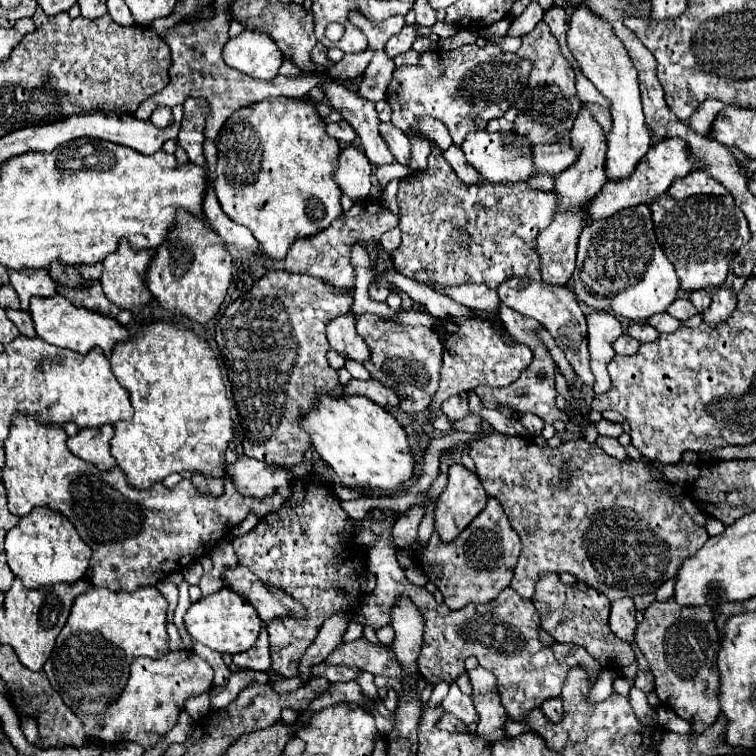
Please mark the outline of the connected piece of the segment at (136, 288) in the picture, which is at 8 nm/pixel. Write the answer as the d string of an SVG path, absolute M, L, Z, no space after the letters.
M122 241L118 251L102 261L104 271L100 283L106 291L106 297L114 305L122 309L134 309L138 305L150 303L144 277L148 265L152 263L152 257L154 251L132 251L128 241Z

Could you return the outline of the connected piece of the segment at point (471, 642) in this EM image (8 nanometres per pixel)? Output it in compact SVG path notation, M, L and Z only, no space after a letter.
M372 511L374 521L366 521L364 527L378 535L378 541L368 549L368 569L376 573L378 583L372 593L360 595L360 607L362 613L374 629L392 625L392 609L398 603L398 597L406 597L416 603L418 611L424 617L424 643L418 655L418 671L426 677L430 683L448 681L452 683L458 675L462 675L464 659L474 655L478 663L492 671L498 679L498 691L502 705L506 709L506 715L512 721L526 723L528 713L534 707L540 707L542 701L560 697L560 691L564 687L566 675L572 667L584 667L590 685L594 685L600 677L602 665L588 655L588 651L574 643L554 643L552 647L542 647L538 641L538 629L540 629L540 617L532 601L522 599L512 587L506 587L498 599L490 603L472 603L462 609L450 609L444 603L436 603L434 595L428 593L424 587L418 587L410 583L400 569L396 561L396 547L390 541L390 525L394 523L394 513L384 511Z

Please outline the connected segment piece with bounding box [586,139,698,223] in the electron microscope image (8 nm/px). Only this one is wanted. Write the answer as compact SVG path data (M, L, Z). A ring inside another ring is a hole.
M682 139L658 141L656 145L650 147L650 151L646 153L646 159L642 159L642 163L638 163L638 167L634 169L634 175L630 179L616 179L614 183L608 181L602 187L602 191L598 195L594 195L594 199L590 199L590 207L586 207L586 213L590 215L590 223L608 219L610 215L614 215L626 207L652 203L656 197L660 197L662 193L668 191L668 187L672 185L672 181L676 177L688 175L694 169L698 169L698 165L690 159L688 145Z

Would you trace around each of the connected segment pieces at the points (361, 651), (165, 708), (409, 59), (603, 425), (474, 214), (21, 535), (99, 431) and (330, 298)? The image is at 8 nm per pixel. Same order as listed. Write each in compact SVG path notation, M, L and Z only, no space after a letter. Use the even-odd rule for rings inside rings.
M356 639L352 643L342 643L326 657L328 665L348 665L358 667L360 671L368 671L372 675L382 677L402 677L402 667L394 659L392 647L384 647L380 643L370 643L368 639Z
M184 649L178 653L168 653L162 659L138 657L130 667L130 679L124 693L114 705L110 705L102 721L94 721L82 713L76 715L82 721L86 737L92 745L136 741L144 749L150 749L176 725L178 711L184 707L186 695L200 695L202 691L208 691L212 687L212 677L212 667L194 651Z
M410 49L410 51L406 51L406 53L400 53L400 55L394 57L394 63L396 63L396 67L414 65L414 63L418 63L418 53L416 53L414 49Z
M602 419L600 423L596 423L596 429L598 429L598 433L604 435L604 437L614 437L614 439L618 439L618 437L622 435L622 425L620 425L620 423L610 423L610 421L606 421L606 419Z
M438 147L432 149L428 157L428 167L416 171L400 181L398 189L398 207L400 207L400 231L402 243L394 251L394 267L398 273L408 275L410 279L428 283L440 283L442 287L454 287L462 283L484 283L490 289L496 289L502 281L510 277L530 277L540 279L540 259L534 251L534 239L540 231L550 225L558 209L558 197L552 191L532 191L526 183L490 183L466 185L454 175L452 167L444 161ZM466 229L472 237L472 245L462 249L456 239L456 231Z
M34 507L30 515L24 515L20 523L8 531L6 555L12 573L20 577L26 587L42 587L80 579L88 569L92 551L62 513L50 511L50 507Z
M102 425L96 429L80 429L74 437L68 439L68 449L96 465L98 469L112 469L116 461L110 455L110 439L112 439L112 425Z
M270 271L254 281L248 295L232 301L226 307L224 315L216 323L214 339L232 383L232 399L246 433L242 447L248 457L254 457L268 465L284 467L294 467L304 461L304 451L310 449L310 435L300 427L300 421L308 411L312 411L314 403L318 403L318 395L330 395L332 389L340 385L336 371L332 385L332 367L326 361L326 353L330 349L330 343L326 339L326 325L330 319L348 313L350 305L350 295L334 295L330 287L326 287L326 283L320 279L294 275L288 271Z

